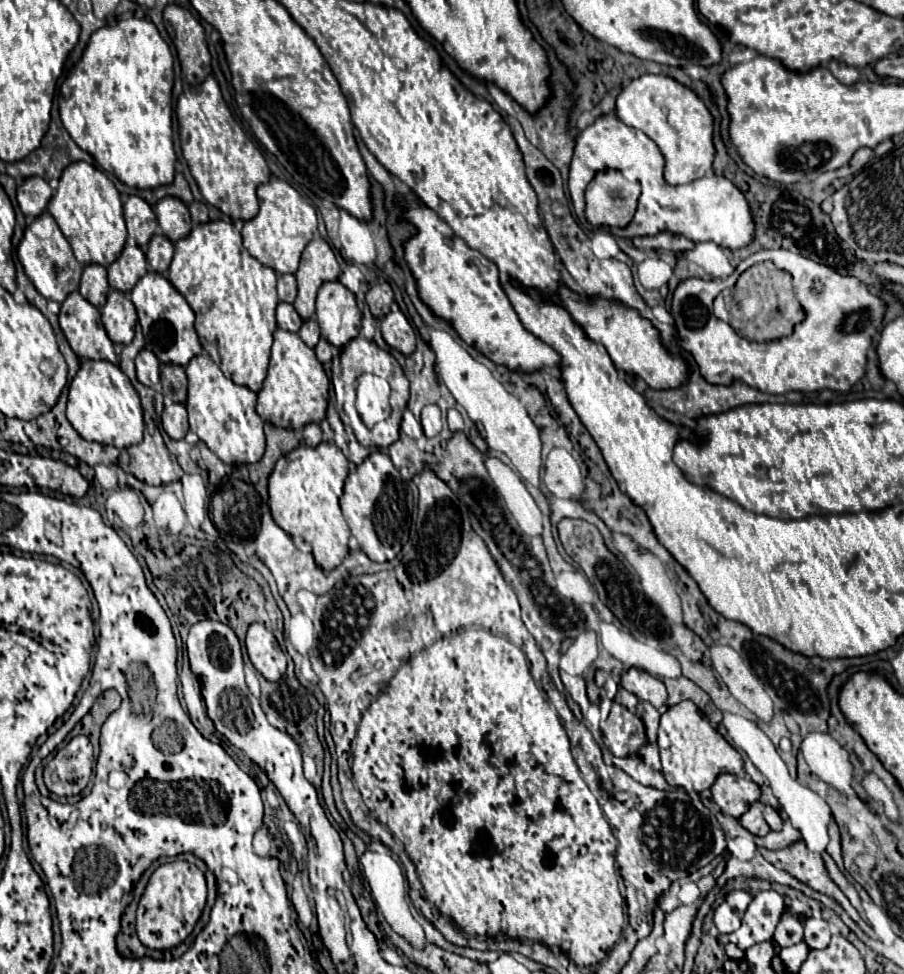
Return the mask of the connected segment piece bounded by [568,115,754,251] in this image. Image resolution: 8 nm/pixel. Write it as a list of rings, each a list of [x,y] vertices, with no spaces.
[[[610,115],[598,117],[576,139],[568,189],[580,223],[586,223],[584,191],[594,175],[606,169],[616,169],[624,177],[636,179],[642,185],[638,209],[632,221],[626,225],[626,237],[630,239],[638,235],[656,235],[660,231],[670,231],[684,235],[694,243],[714,241],[720,247],[736,251],[746,247],[754,237],[754,219],[750,213],[750,205],[744,193],[730,179],[720,175],[706,175],[688,185],[668,185],[664,181],[664,155],[660,153],[658,145],[646,133],[632,129]]]

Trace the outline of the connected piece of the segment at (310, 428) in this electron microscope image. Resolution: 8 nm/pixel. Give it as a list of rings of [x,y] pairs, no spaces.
[[[316,423],[306,425],[304,431],[302,431],[302,435],[304,435],[304,443],[306,443],[308,447],[316,447],[316,445],[322,443],[322,429],[320,429]]]

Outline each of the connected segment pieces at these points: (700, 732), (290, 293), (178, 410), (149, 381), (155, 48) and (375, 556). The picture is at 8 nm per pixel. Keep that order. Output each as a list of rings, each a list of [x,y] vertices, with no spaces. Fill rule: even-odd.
[[[682,701],[666,709],[660,719],[658,747],[666,781],[674,787],[684,787],[686,791],[700,793],[704,789],[710,789],[718,775],[738,775],[744,769],[740,753],[710,725],[708,717],[692,701]]]
[[[278,275],[278,297],[284,303],[292,303],[296,299],[296,277],[294,275]]]
[[[166,401],[164,413],[162,413],[162,427],[170,439],[184,439],[184,435],[188,433],[186,407],[182,403]]]
[[[148,349],[140,351],[140,355],[136,357],[136,373],[138,373],[138,381],[146,387],[152,387],[160,381],[160,361],[152,351]]]
[[[126,19],[114,27],[98,29],[82,55],[80,65],[60,87],[60,117],[74,143],[88,151],[94,161],[124,185],[136,189],[156,189],[174,181],[176,153],[172,139],[172,88],[174,57],[150,19]]]
[[[372,451],[354,473],[348,475],[344,483],[344,493],[340,497],[340,507],[344,519],[356,537],[360,549],[376,563],[392,561],[402,545],[408,541],[410,521],[412,521],[412,491],[408,483],[400,477],[400,471],[392,465],[390,457],[382,451]]]

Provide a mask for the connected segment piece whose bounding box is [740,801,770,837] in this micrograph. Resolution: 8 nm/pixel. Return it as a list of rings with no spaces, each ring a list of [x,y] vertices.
[[[758,801],[750,805],[750,809],[740,817],[740,823],[744,829],[748,829],[752,835],[758,835],[758,837],[764,837],[770,831],[770,827],[762,817],[762,805]]]

